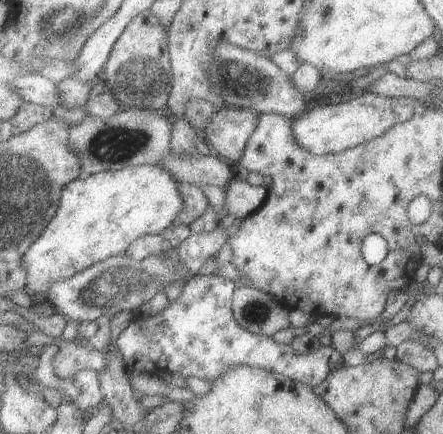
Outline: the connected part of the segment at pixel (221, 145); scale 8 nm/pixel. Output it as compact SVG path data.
M225 107L207 122L203 135L230 163L242 162L251 136L259 128L259 114L252 108Z

